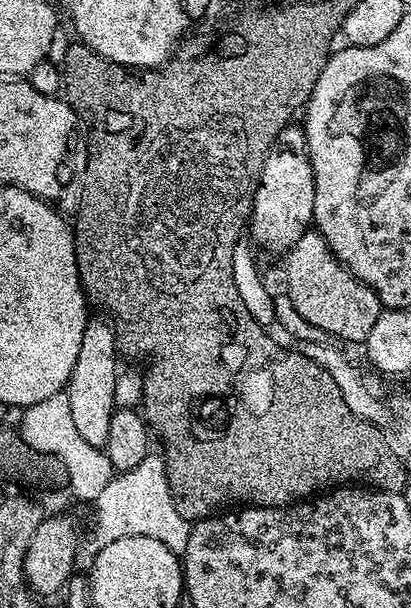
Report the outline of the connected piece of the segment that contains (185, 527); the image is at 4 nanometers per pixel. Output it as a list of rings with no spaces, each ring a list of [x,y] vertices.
[[[149,454],[141,464],[117,473],[94,503],[96,520],[92,530],[92,548],[97,551],[126,536],[147,536],[166,544],[176,555],[183,555],[189,540],[191,523],[178,512],[169,488],[163,457]]]

